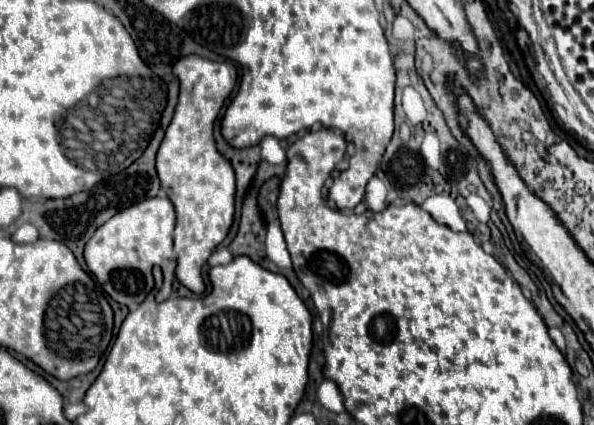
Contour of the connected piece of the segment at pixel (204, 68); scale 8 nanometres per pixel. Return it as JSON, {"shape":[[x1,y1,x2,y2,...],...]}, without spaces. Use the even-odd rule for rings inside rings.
{"shape":[[189,55,183,57,175,63,173,73,181,81,181,93,179,93,179,105,175,109,173,121,167,127,164,138,157,151,157,175,161,179,161,189,167,191,171,201,175,203,177,211,177,227,175,227,175,253,177,253,177,279,189,287,193,293,201,295,205,291,205,281,203,281,203,267,215,247,227,237,233,217,235,217,235,177,233,177,233,167,229,161,217,151,215,139,213,139,213,127,215,119,225,103,225,99,231,95,237,83,237,69,229,61,209,61,199,55]]}

